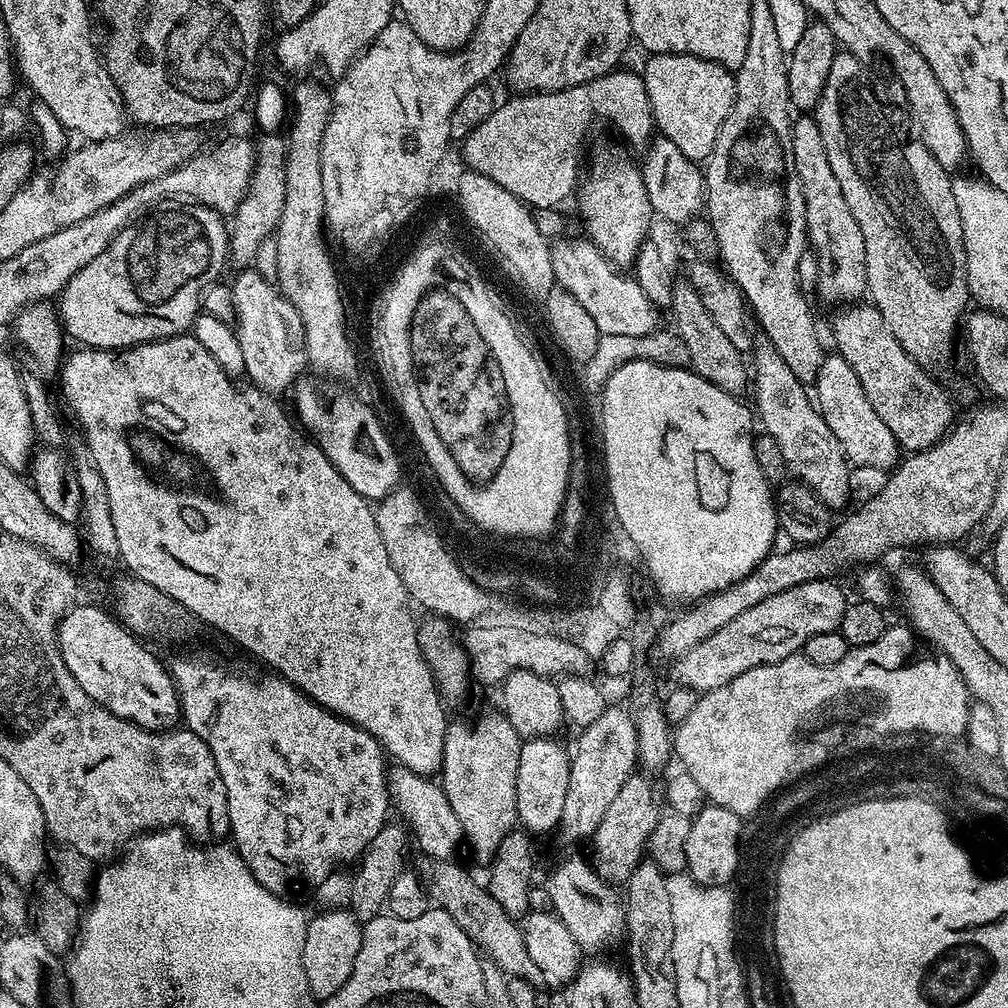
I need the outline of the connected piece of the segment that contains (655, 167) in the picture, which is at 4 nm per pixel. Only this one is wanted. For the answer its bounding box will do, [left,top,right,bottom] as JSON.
[642,135,706,225]

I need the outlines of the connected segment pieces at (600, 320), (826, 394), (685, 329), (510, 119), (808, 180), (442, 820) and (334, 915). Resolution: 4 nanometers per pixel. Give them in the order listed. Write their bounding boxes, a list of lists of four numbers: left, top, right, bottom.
[[551,238,661,338],[814,354,902,468],[670,278,750,396],[462,70,654,210],[792,114,868,306],[387,766,465,860],[302,908,364,1002]]

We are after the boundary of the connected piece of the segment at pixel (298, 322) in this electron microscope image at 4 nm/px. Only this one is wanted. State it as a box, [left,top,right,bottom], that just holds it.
[231,270,308,394]

